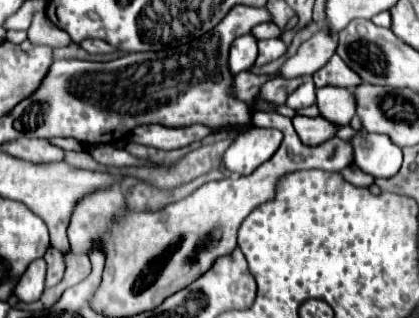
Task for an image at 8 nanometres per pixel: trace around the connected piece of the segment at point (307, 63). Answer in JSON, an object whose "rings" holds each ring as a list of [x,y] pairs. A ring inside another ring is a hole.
{"rings":[[[323,27],[311,39],[307,39],[293,57],[289,57],[283,63],[279,73],[289,79],[299,75],[313,75],[319,67],[323,67],[331,59],[335,49],[337,49],[337,37],[329,35],[329,31],[325,31]]]}

